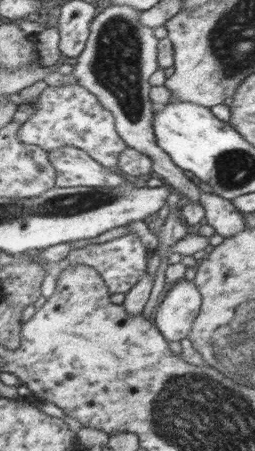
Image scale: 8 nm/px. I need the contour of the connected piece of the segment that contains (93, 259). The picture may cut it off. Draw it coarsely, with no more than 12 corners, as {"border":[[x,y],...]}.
{"border":[[138,235],[74,248],[60,264],[92,267],[109,294],[146,275]]}

